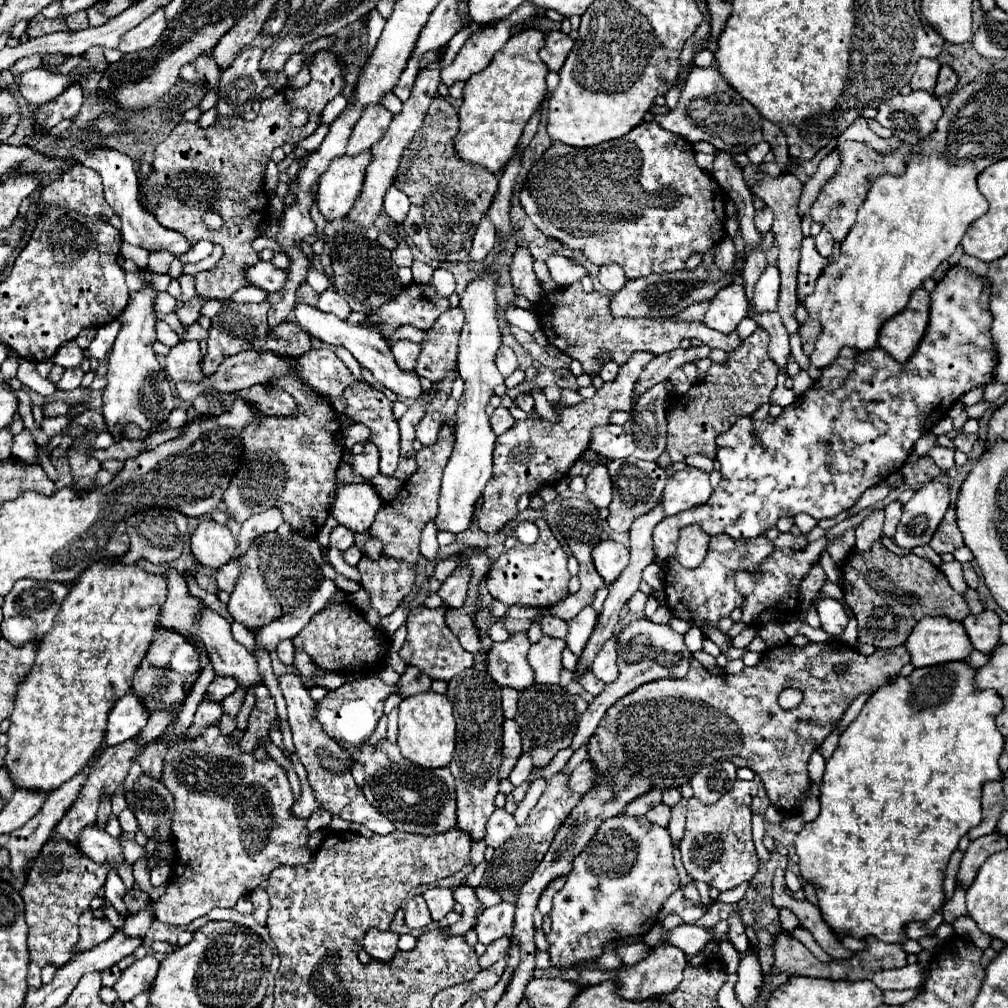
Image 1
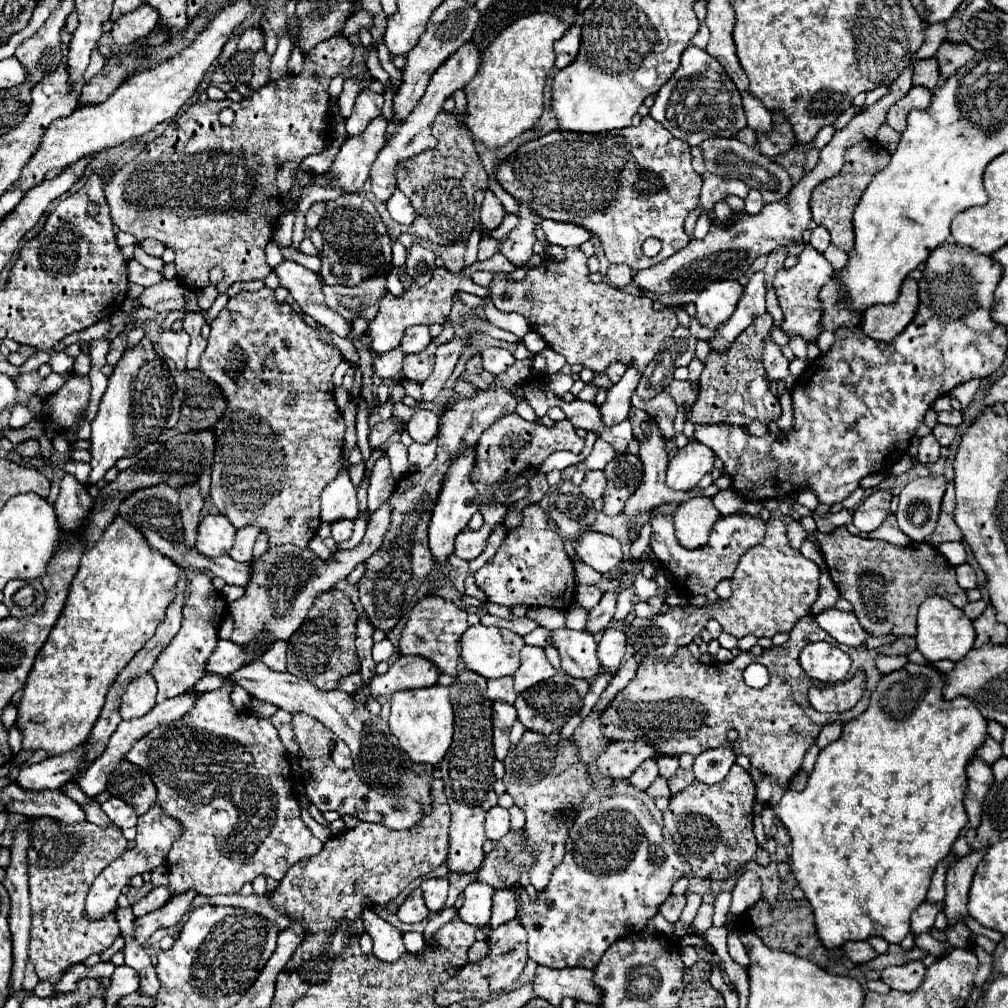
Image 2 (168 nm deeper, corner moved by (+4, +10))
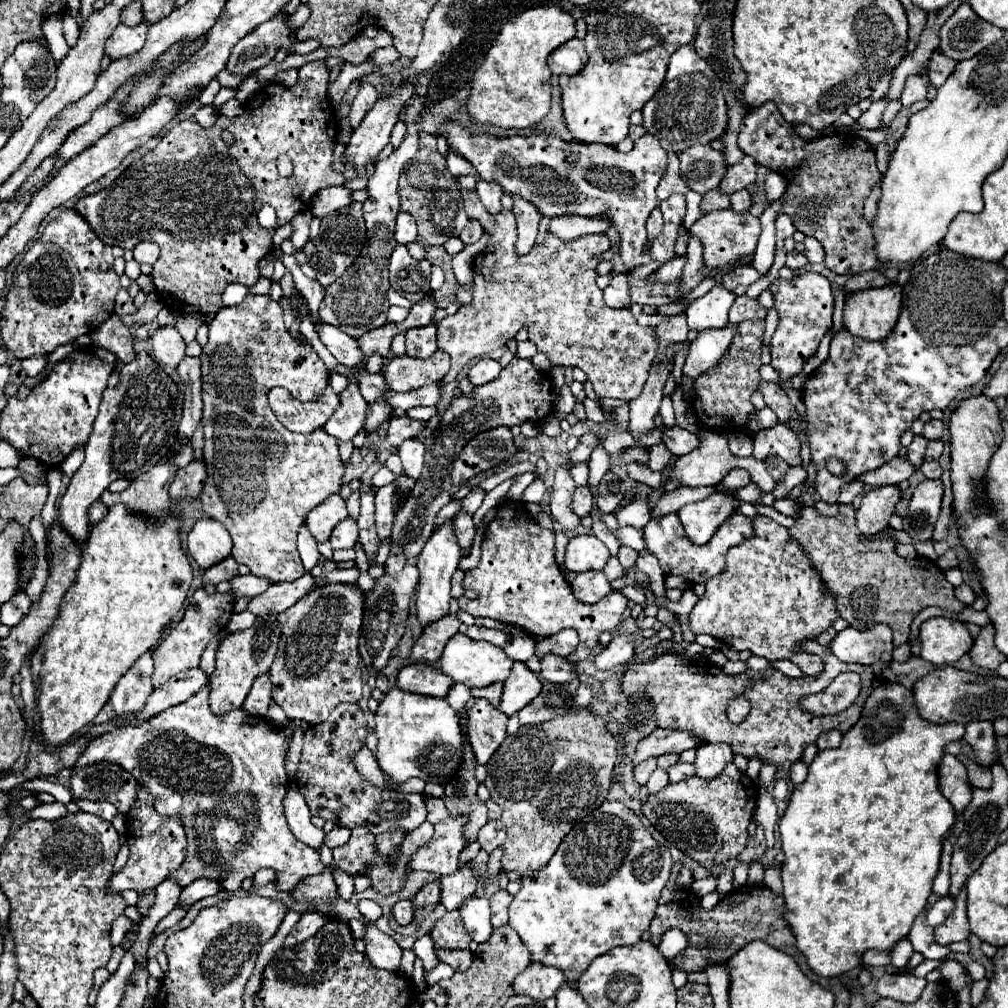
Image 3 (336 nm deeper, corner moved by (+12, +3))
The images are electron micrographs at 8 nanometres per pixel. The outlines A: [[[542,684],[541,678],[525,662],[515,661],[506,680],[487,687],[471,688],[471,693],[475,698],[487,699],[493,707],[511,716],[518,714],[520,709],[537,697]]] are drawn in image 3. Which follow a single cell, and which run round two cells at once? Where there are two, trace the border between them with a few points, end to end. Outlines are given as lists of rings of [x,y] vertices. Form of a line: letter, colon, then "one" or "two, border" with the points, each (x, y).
A: two, border (503, 682), (500, 695), (497, 707)

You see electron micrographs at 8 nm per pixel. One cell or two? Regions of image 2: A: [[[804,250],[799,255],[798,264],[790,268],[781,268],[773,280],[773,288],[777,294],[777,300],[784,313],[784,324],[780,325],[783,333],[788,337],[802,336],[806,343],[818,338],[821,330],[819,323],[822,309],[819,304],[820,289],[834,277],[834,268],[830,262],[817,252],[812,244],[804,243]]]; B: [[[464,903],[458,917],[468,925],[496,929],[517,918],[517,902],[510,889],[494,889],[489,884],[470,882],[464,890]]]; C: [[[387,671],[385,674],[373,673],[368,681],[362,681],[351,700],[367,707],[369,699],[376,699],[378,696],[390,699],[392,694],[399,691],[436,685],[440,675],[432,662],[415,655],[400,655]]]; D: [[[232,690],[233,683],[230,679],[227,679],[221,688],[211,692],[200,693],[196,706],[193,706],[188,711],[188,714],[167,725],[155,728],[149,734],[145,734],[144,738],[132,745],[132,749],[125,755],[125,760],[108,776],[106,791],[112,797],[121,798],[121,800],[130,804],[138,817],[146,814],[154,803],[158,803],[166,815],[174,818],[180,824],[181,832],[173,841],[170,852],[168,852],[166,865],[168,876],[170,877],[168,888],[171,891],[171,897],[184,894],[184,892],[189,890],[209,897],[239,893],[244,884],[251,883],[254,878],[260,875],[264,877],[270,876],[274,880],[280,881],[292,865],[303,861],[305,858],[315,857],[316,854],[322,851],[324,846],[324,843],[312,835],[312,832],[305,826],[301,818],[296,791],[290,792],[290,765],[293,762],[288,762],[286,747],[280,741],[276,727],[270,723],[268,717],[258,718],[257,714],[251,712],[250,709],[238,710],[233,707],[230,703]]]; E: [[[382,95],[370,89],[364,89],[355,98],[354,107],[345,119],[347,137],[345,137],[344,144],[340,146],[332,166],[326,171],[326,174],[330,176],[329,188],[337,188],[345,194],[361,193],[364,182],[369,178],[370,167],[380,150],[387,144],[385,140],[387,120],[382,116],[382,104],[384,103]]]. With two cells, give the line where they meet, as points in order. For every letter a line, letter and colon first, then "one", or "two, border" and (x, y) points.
A: one
B: two, border (495, 889), (491, 898), (492, 903), (487, 925)
C: one
D: two, border (125, 759), (135, 763), (147, 773), (157, 790), (157, 802)
E: two, border (381, 115), (376, 116), (357, 135), (347, 137)

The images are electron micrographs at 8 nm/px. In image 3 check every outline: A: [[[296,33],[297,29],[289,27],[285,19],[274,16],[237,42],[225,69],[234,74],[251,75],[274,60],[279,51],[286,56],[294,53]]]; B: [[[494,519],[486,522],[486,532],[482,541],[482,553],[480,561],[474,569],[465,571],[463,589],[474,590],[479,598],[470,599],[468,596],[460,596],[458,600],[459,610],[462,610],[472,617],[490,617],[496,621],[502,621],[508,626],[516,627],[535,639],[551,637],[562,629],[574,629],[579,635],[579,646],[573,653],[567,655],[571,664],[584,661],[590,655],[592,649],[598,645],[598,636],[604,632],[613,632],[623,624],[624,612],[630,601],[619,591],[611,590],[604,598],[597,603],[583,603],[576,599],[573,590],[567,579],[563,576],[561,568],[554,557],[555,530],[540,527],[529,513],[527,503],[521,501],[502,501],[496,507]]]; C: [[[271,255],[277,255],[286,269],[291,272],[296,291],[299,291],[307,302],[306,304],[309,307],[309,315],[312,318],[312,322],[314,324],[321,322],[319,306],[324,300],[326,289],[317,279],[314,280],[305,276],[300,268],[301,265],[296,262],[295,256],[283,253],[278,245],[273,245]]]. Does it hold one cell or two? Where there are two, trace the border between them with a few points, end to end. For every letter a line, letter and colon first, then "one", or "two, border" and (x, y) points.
A: one
B: one
C: one

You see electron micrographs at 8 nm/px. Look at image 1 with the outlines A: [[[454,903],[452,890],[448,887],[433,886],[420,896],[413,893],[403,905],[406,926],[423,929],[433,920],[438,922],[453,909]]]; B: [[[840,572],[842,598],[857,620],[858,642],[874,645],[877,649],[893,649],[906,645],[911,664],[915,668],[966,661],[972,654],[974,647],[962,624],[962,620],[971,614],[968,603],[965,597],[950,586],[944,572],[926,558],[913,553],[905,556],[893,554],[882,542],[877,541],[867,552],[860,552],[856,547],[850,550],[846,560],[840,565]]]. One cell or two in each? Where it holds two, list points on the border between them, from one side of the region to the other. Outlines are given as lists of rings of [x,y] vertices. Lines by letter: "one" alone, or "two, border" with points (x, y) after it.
A: two, border (420, 895), (423, 897), (432, 920)
B: two, border (961, 621), (945, 615), (924, 615), (911, 629), (904, 642), (905, 644)

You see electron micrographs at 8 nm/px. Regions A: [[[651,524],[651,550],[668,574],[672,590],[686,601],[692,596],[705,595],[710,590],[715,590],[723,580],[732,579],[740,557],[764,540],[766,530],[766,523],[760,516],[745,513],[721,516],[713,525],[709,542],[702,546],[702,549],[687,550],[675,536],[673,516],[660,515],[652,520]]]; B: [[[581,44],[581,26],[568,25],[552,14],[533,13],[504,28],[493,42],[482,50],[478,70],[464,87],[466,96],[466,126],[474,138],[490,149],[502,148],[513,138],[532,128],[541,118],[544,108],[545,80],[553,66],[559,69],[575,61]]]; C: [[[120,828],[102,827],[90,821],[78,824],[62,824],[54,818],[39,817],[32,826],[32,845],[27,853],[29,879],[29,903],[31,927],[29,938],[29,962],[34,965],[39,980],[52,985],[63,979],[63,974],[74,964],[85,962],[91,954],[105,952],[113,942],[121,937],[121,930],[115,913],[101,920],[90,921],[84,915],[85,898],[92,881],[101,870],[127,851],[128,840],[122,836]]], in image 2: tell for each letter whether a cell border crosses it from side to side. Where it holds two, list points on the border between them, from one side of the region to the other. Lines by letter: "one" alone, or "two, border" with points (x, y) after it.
A: one
B: two, border (569, 25), (552, 45), (555, 65)
C: one

